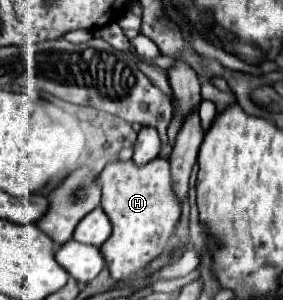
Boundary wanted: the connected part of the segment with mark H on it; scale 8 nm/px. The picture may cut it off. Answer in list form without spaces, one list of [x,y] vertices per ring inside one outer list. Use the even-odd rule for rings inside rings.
[[[113,158],[99,174],[99,184],[103,188],[101,208],[113,224],[113,234],[99,250],[113,280],[131,278],[169,248],[181,216],[181,206],[175,202],[169,176],[169,162],[163,158],[155,158],[141,168],[131,160],[121,162]]]

